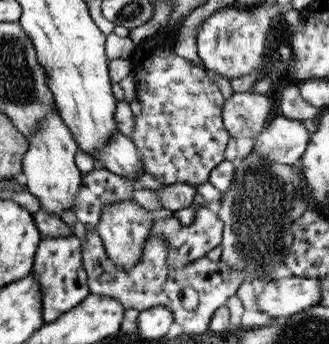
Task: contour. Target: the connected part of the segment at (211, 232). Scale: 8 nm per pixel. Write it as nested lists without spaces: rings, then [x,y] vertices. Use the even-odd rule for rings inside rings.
[[[195,206],[195,210],[195,220],[188,226],[175,226],[174,216],[167,219],[157,218],[151,232],[149,232],[148,239],[153,239],[153,237],[168,239],[168,265],[173,270],[180,270],[188,266],[189,261],[196,261],[201,257],[205,257],[210,250],[221,244],[225,223],[219,219],[219,213],[207,206]],[[175,244],[177,244],[179,250],[175,250]]]

